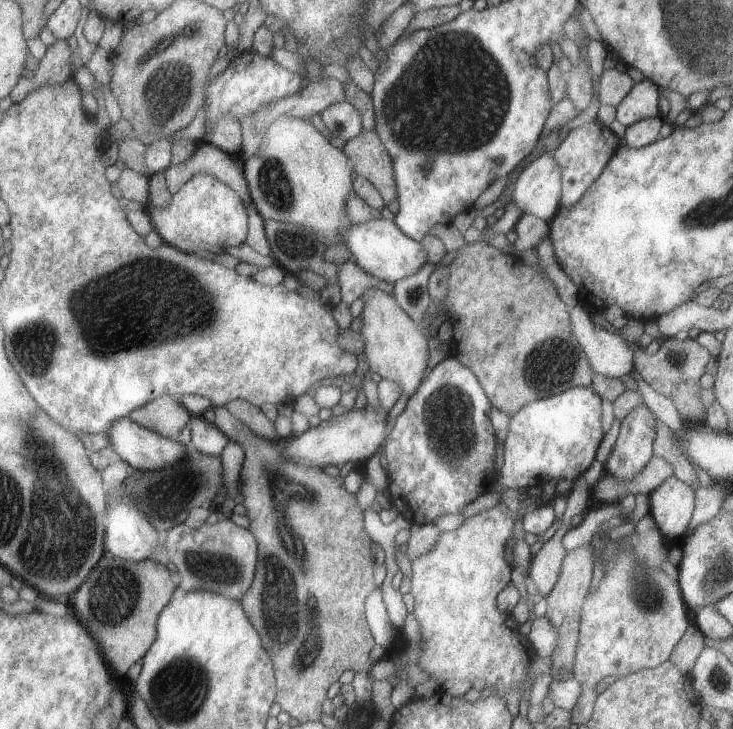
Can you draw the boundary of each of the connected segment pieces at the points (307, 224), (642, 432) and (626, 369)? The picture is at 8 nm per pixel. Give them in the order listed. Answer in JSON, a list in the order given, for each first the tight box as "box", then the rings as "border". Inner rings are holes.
[{"box":[245,116,356,247],"border":[[[282,116],[278,118],[260,148],[260,152],[246,161],[245,174],[251,188],[255,205],[260,209],[267,221],[275,220],[285,223],[297,224],[304,228],[312,228],[321,236],[324,244],[332,246],[343,244],[348,247],[348,234],[354,226],[348,214],[348,198],[355,191],[356,172],[351,158],[344,149],[336,148],[332,139],[326,138],[314,122],[306,117]]]},{"box":[604,402,658,480],"border":[[[643,402],[621,420],[617,441],[604,462],[606,472],[620,480],[632,480],[653,457],[658,418]]]},{"box":[569,303,634,378],"border":[[[580,303],[574,308],[569,308],[570,324],[574,338],[580,342],[584,354],[586,354],[592,368],[602,376],[620,378],[624,374],[630,374],[634,368],[634,352],[630,348],[630,343],[626,342],[622,336],[604,330],[593,320],[590,320],[590,311],[585,309]]]}]

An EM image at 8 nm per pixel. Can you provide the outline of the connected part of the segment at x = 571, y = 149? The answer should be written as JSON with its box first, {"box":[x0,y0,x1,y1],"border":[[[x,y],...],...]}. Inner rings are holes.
{"box":[553,119,620,208],"border":[[[594,119],[584,126],[575,127],[570,125],[570,131],[566,134],[564,142],[553,152],[553,156],[562,168],[562,196],[560,197],[560,206],[568,208],[576,204],[584,192],[594,184],[594,180],[602,174],[610,158],[616,154],[620,145],[620,139],[608,126],[605,126],[599,119]]]}

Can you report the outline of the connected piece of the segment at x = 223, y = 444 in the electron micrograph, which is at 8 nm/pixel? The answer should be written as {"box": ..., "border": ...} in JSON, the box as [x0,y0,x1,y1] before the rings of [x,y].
{"box":[191,415,231,456],"border":[[[193,415],[191,420],[194,448],[202,454],[222,456],[231,438],[216,423],[206,420],[206,417]]]}

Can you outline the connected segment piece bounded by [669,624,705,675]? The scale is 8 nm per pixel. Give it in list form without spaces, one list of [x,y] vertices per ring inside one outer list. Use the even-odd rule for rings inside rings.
[[[694,624],[686,628],[684,636],[680,638],[680,642],[676,644],[669,661],[680,668],[682,674],[691,675],[695,666],[696,659],[704,650],[704,633]]]

